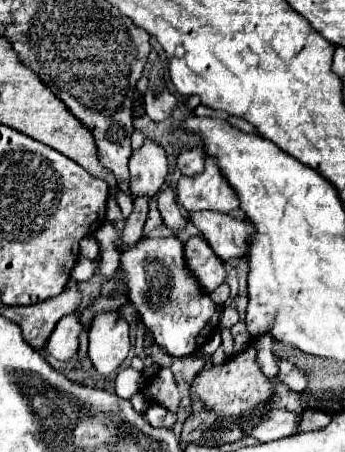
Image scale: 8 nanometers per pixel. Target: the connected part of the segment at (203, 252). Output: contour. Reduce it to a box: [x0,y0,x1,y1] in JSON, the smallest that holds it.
[184,237,226,293]

